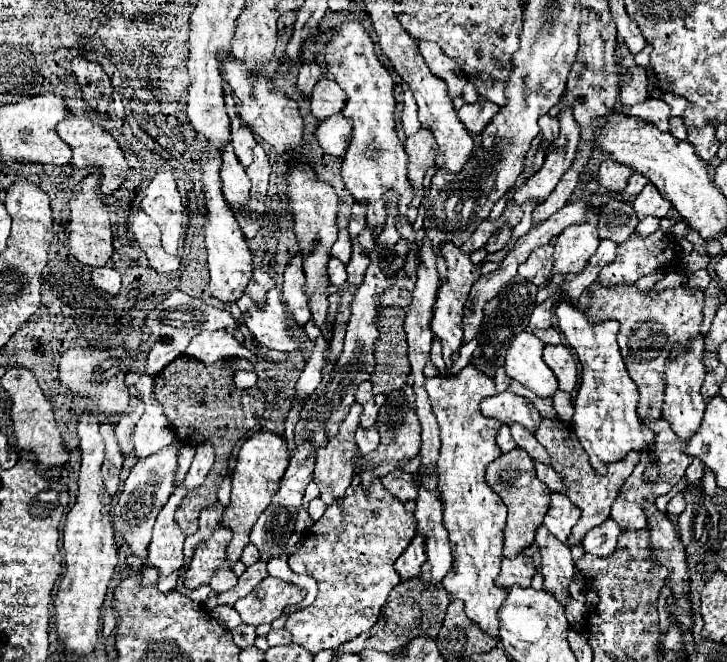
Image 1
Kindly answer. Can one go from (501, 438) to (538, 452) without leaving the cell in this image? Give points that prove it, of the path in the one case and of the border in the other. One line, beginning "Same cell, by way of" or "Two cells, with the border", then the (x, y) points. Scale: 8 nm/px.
Two cells, with the border (510, 427), (511, 434), (513, 435), (513, 440), (515, 440), (515, 442), (517, 443), (517, 447)

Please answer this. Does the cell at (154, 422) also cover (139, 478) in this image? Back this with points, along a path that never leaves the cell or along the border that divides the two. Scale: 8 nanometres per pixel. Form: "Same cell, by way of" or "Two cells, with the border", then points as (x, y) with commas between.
Two cells, with the border (138, 459), (147, 458), (147, 456), (159, 452), (159, 450), (172, 444), (177, 438)

